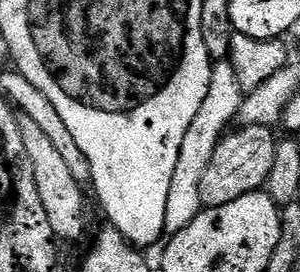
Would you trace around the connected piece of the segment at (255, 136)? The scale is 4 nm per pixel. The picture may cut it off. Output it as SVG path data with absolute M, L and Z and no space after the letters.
M243 127L238 130L232 130L220 139L213 153L213 161L209 161L205 177L201 177L201 201L204 208L229 205L229 201L237 201L237 197L245 197L267 186L277 142L276 136L271 136L272 128Z

